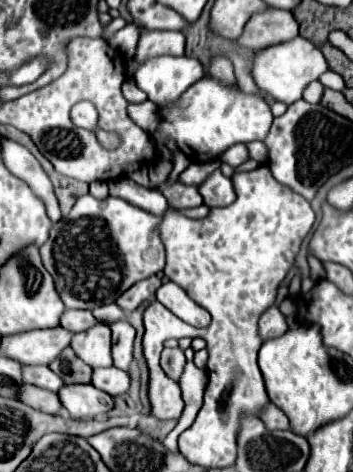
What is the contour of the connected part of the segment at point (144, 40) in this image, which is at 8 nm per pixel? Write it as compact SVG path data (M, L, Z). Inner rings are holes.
M142 29L138 47L136 47L136 57L128 61L128 77L132 71L146 59L150 57L160 57L160 55L184 55L184 37L180 31L148 31Z

